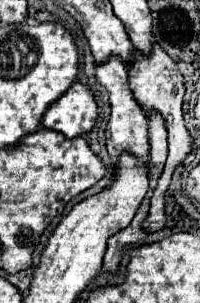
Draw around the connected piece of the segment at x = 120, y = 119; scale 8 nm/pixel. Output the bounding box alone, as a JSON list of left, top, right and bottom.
[95,55,149,165]

